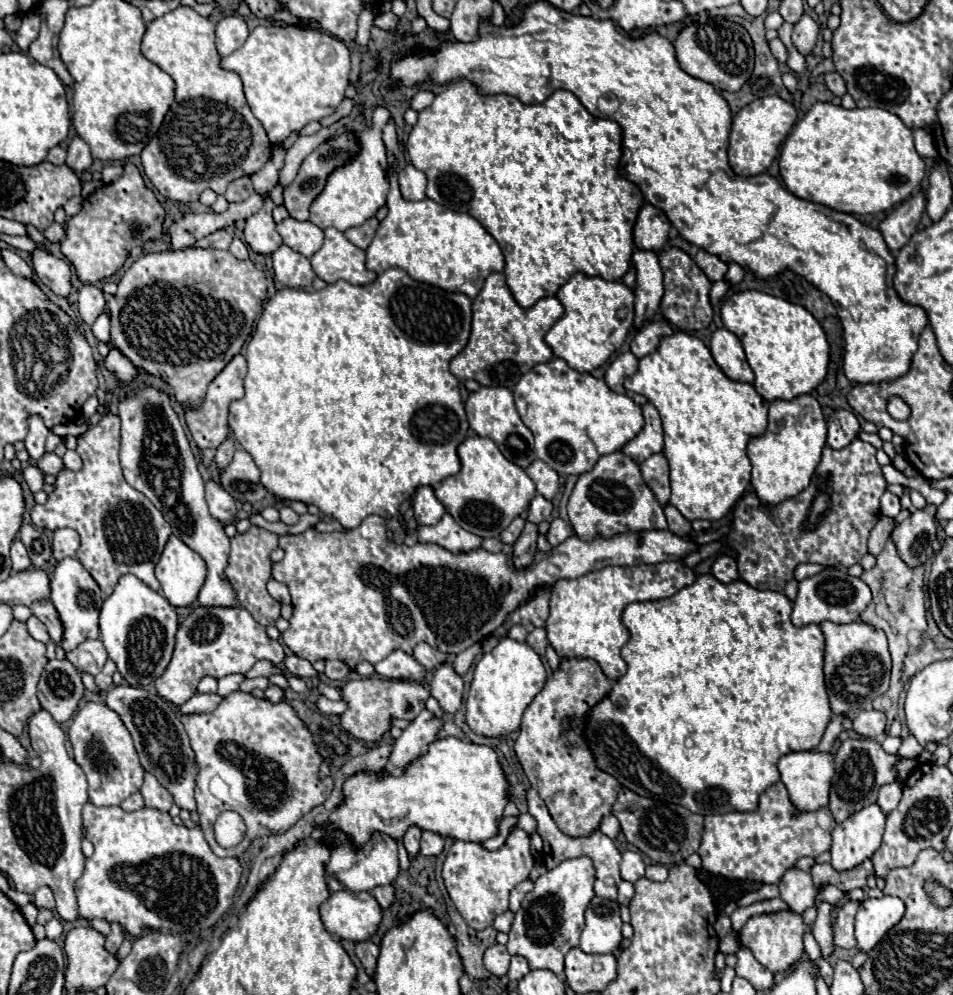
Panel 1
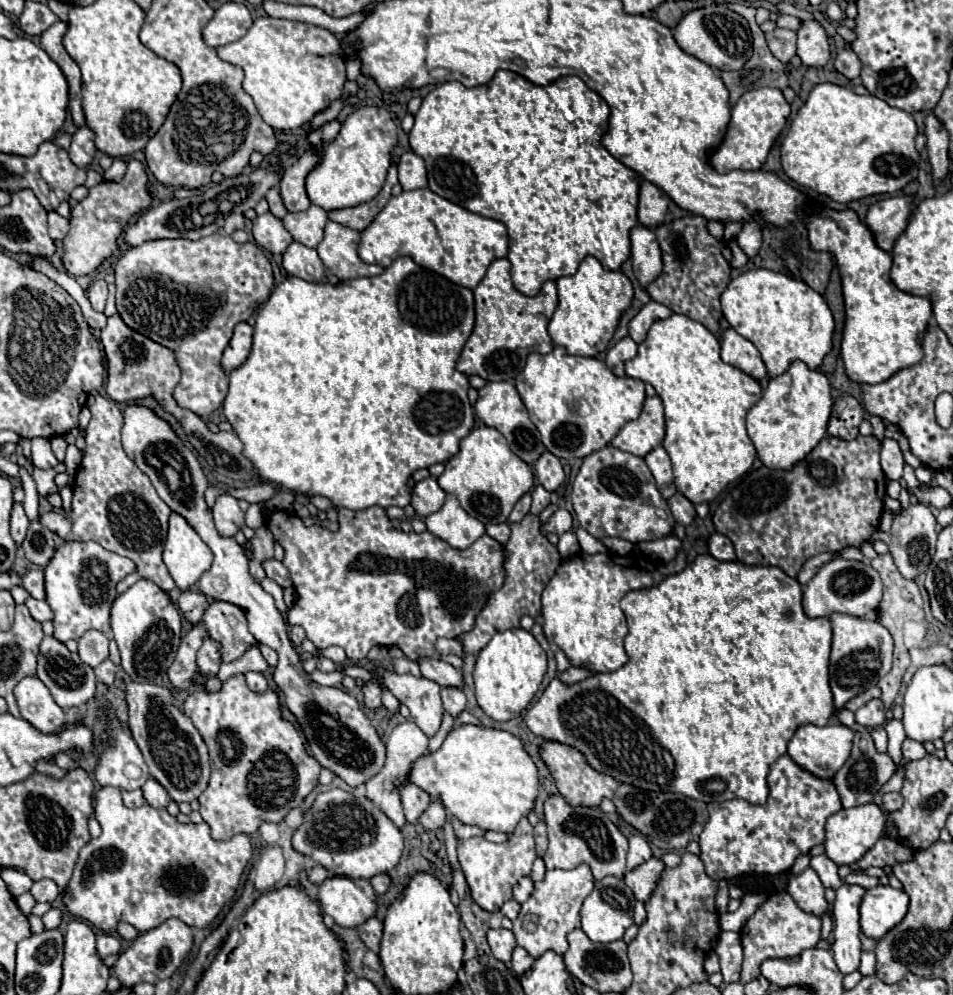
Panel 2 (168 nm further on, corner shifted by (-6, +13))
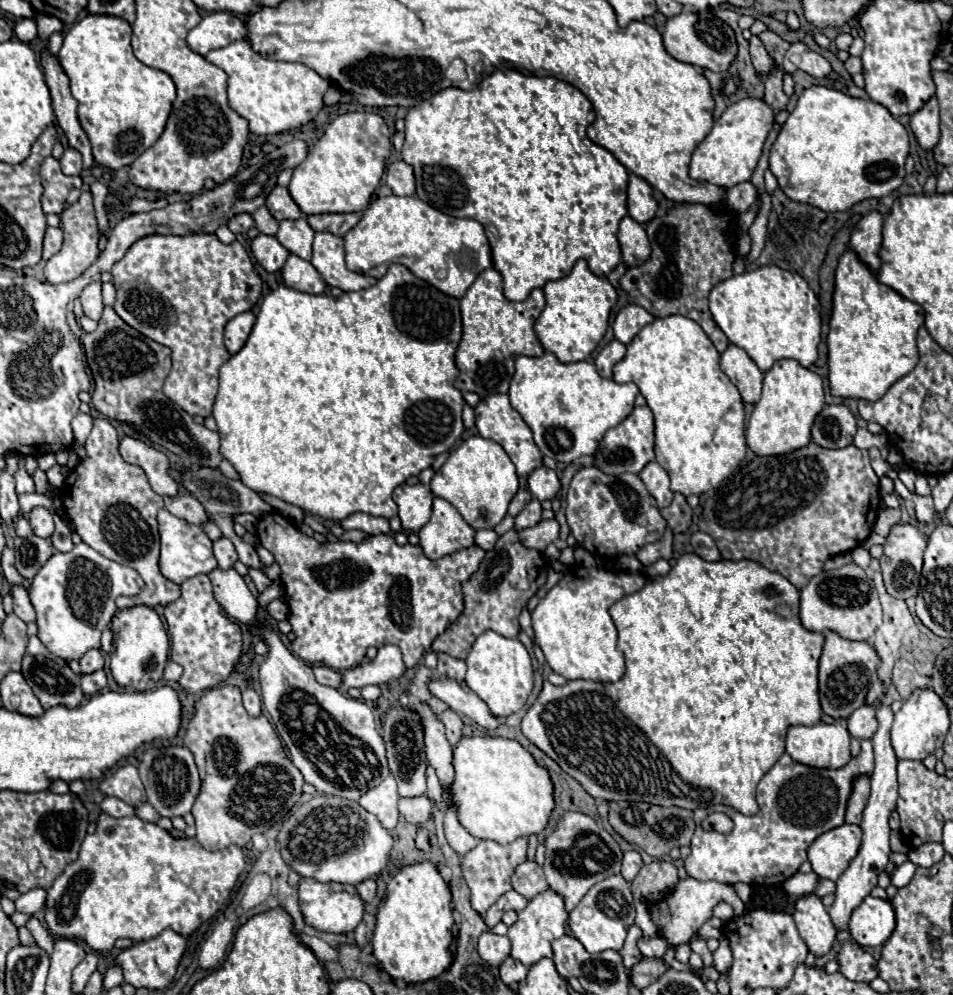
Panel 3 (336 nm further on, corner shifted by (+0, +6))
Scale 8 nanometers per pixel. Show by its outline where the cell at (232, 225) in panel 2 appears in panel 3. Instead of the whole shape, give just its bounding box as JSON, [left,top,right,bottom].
[228,213,254,233]

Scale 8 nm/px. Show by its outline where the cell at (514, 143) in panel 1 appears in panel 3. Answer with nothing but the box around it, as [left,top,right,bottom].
[402,69,630,301]

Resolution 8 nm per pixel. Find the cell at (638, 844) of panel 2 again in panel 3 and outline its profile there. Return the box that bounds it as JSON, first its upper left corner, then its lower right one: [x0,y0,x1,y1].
[622,849,644,881]

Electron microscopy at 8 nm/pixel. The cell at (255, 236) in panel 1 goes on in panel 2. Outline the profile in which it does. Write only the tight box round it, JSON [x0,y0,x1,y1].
[252,212,294,254]

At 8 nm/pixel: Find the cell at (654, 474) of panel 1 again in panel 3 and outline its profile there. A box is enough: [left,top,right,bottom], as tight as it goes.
[640,461,674,509]

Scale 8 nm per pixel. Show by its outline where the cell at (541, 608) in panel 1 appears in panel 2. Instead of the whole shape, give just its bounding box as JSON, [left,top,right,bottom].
[456,514,560,654]

